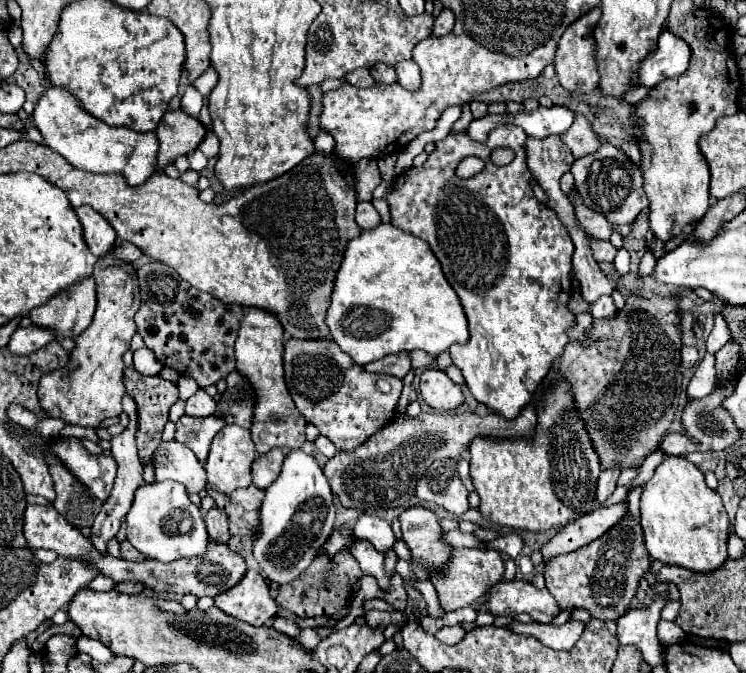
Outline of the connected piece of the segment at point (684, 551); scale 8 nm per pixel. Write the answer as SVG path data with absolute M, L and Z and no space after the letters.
M665 454L641 492L641 528L649 554L661 564L679 564L693 572L713 572L727 560L729 518L721 496L705 484L703 472L683 456Z

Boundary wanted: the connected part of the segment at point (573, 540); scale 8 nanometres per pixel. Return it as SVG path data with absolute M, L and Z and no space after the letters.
M627 500L609 506L609 508L597 508L573 522L569 522L555 538L551 538L547 544L543 544L543 560L549 560L549 556L569 554L573 550L583 548L585 544L601 538L607 530L611 530L615 524L619 524L627 516Z

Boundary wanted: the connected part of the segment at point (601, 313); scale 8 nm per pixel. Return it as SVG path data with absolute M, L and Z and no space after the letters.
M601 296L595 304L591 304L591 314L595 318L613 318L615 316L615 304L611 296Z

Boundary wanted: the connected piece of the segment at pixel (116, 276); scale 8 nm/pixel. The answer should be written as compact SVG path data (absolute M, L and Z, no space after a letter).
M105 256L95 266L93 278L97 282L97 310L93 322L77 334L75 348L69 352L65 368L53 370L39 380L37 396L39 406L47 418L61 418L67 424L99 428L101 422L117 418L121 410L123 386L123 354L129 350L129 342L135 336L135 312L141 305L137 273L131 264L119 264L115 258Z

